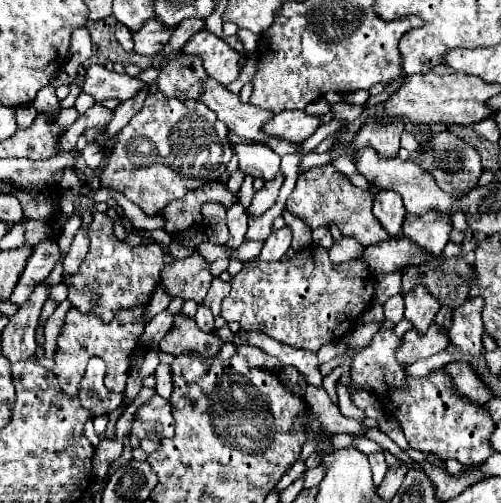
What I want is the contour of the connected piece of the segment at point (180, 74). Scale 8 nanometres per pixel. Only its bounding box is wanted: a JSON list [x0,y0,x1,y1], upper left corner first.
[157,54,207,100]

